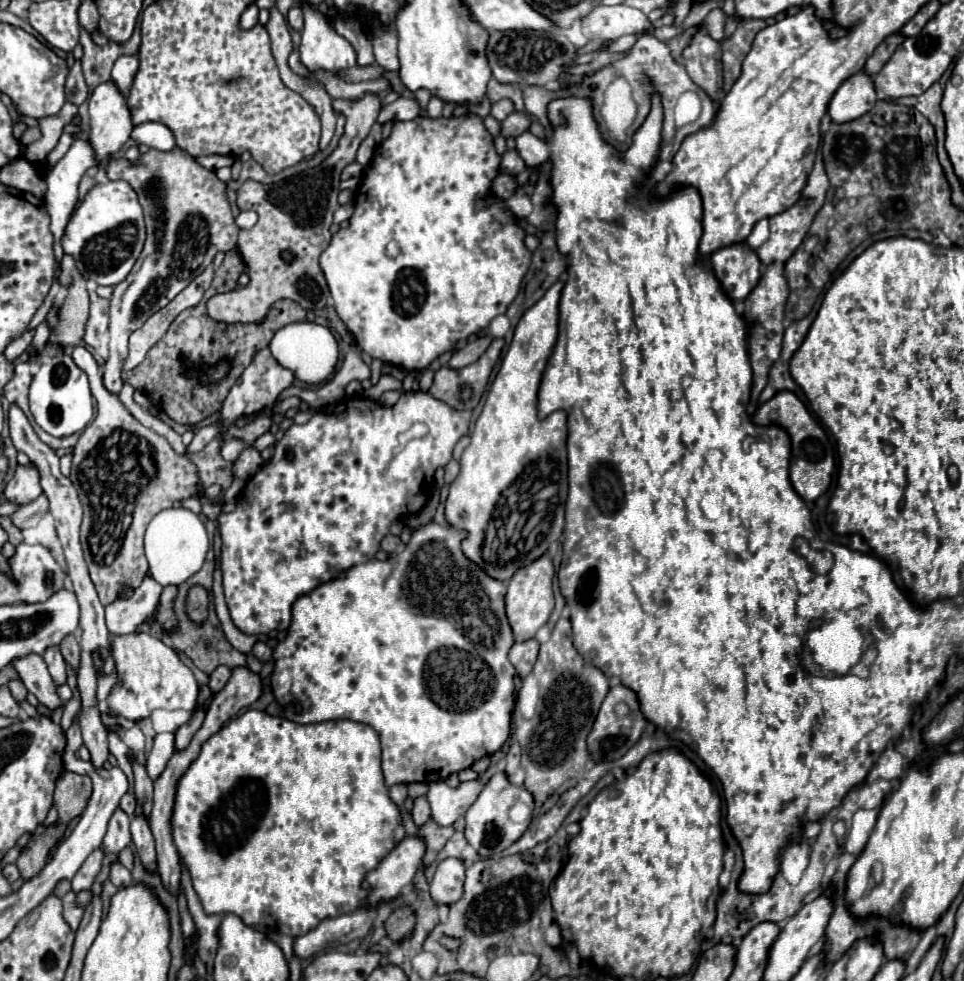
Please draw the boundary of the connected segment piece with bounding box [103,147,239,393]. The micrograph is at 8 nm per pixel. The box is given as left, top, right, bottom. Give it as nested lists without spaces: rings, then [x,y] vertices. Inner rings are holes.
[[[181,147],[171,151],[149,149],[133,163],[111,157],[105,165],[105,173],[109,179],[123,179],[135,189],[147,225],[147,241],[137,259],[137,267],[133,267],[125,283],[113,287],[109,299],[109,357],[103,363],[103,383],[107,391],[119,393],[123,387],[121,369],[129,351],[129,335],[181,293],[213,261],[217,251],[235,249],[239,227],[235,225],[225,195],[227,185],[219,181],[215,171],[199,165],[187,151],[181,151]],[[155,179],[159,181],[159,189],[155,189]]]

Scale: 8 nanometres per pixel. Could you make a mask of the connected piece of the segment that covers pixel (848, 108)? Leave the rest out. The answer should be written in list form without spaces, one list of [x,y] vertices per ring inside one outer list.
[[[859,71],[851,75],[833,95],[829,103],[829,115],[835,123],[853,121],[873,109],[877,97],[871,75]]]

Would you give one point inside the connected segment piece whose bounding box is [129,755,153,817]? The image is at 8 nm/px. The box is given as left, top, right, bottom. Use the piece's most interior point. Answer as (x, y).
(143, 785)

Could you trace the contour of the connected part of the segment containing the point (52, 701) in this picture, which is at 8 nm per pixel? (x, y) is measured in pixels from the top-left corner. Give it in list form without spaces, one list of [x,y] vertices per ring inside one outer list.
[[[25,655],[25,659],[13,659],[13,667],[17,669],[27,691],[31,691],[39,699],[39,703],[49,709],[63,705],[41,655]]]

